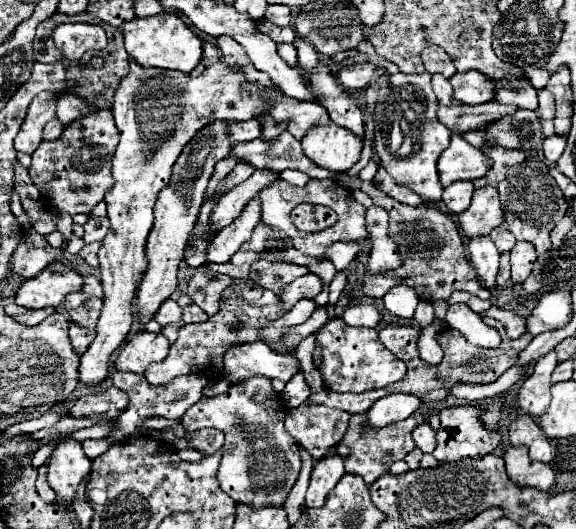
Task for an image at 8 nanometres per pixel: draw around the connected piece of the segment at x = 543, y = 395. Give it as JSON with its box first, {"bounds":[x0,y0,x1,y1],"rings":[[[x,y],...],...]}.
{"bounds":[517,352,557,418],"rings":[[[549,352],[547,356],[539,358],[533,366],[533,372],[523,380],[523,386],[517,396],[517,406],[523,414],[529,414],[531,418],[539,418],[551,400],[549,388],[551,388],[551,372],[557,366],[555,352]]]}

